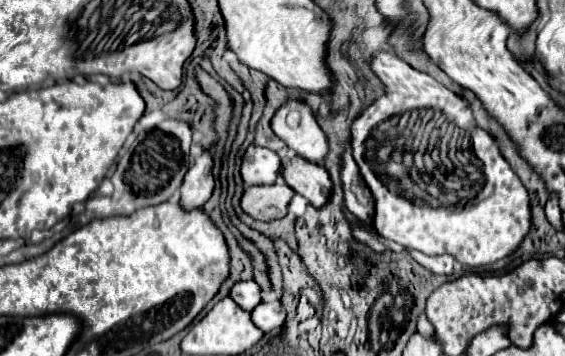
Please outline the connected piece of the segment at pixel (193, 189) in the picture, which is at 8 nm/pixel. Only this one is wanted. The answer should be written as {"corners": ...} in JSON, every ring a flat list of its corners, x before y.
{"corners":[[205,150,199,154,199,158,195,158,193,166,185,174,179,206,185,208,187,212,201,208,211,198,211,192,215,186,213,176,211,176,211,168,213,168,211,152]]}

